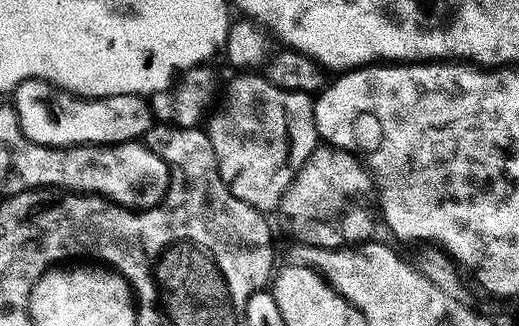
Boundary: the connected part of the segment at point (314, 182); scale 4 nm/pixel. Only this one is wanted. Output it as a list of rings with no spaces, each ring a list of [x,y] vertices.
[[[320,146],[308,156],[288,187],[280,212],[290,219],[290,232],[297,243],[340,250],[373,237],[375,211],[373,201],[370,202],[373,190],[371,175],[353,153]]]

